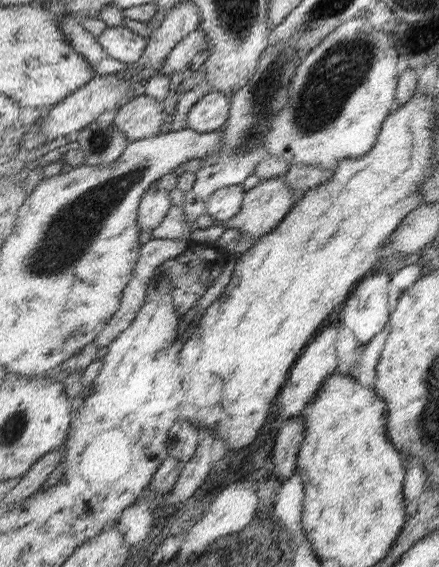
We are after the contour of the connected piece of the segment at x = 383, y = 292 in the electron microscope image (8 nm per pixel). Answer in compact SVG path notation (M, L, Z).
M384 271L363 278L340 315L341 323L354 331L362 345L370 343L391 322L390 281L392 277Z

